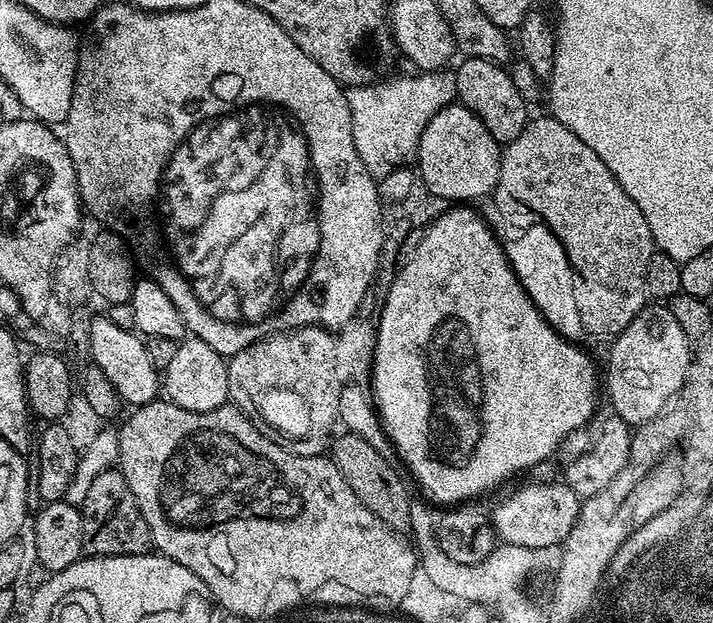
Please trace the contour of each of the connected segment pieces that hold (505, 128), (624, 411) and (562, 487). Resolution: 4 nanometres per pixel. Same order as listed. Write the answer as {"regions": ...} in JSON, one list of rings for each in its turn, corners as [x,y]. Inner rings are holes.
{"regions":[[[[473,56],[461,61],[461,64],[457,63],[454,68],[455,99],[480,119],[482,126],[490,130],[490,138],[494,138],[497,144],[503,146],[514,142],[514,138],[518,138],[518,134],[522,134],[522,130],[528,124],[530,108],[524,102],[522,95],[518,94],[517,87],[512,81],[511,71],[507,67]]],[[[660,302],[649,303],[611,341],[608,352],[608,373],[603,373],[602,384],[608,387],[608,400],[619,419],[629,426],[639,426],[659,416],[680,395],[688,377],[688,367],[694,355],[678,318],[671,307]]],[[[563,482],[528,484],[491,510],[490,519],[496,536],[505,544],[533,550],[552,548],[555,544],[556,547],[563,545],[578,518],[581,503],[581,497],[576,496],[574,490],[570,490],[570,486]]]]}

